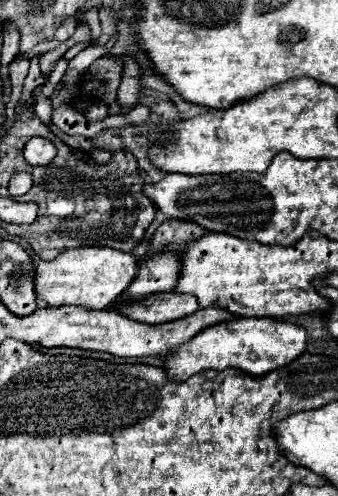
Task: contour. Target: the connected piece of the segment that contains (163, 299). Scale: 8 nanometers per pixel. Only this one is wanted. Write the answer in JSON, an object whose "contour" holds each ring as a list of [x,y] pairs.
{"contour":[[[171,291],[171,293],[157,293],[145,301],[123,305],[121,313],[135,321],[157,325],[157,323],[169,323],[181,317],[187,317],[197,309],[199,309],[199,303],[193,295]]]}

